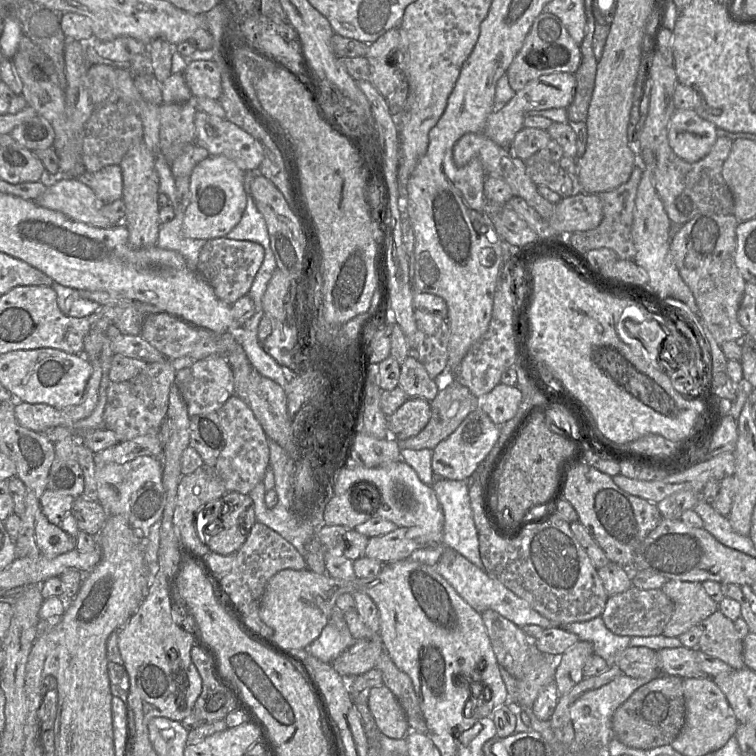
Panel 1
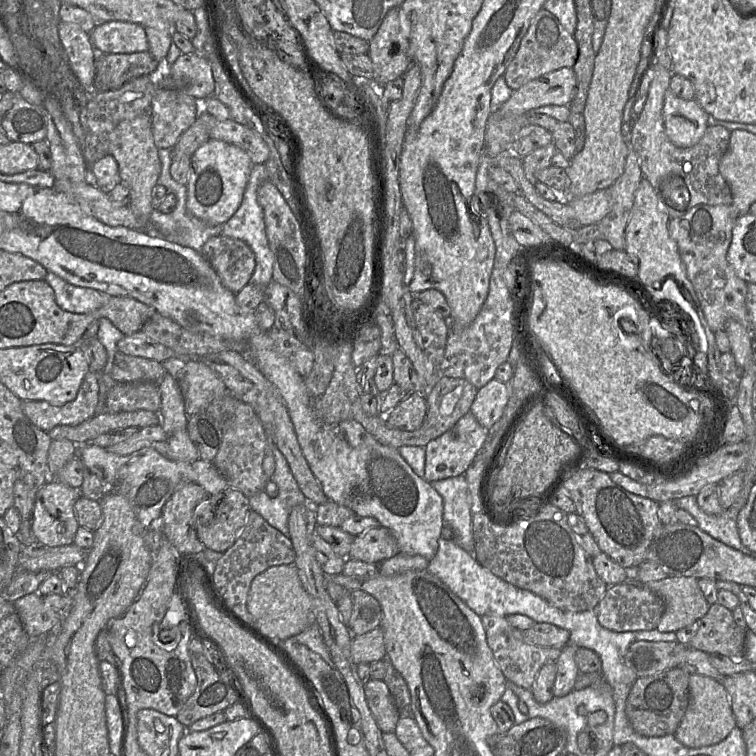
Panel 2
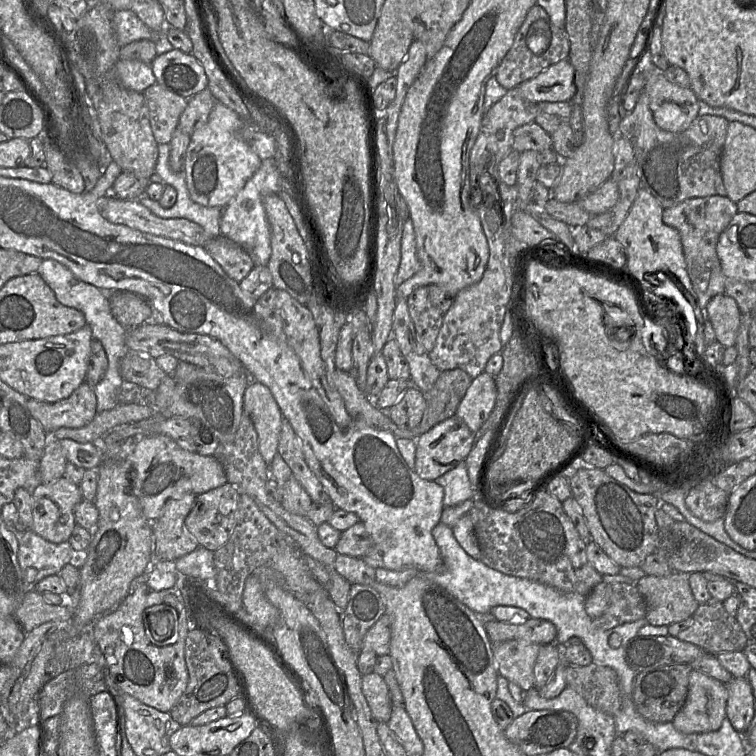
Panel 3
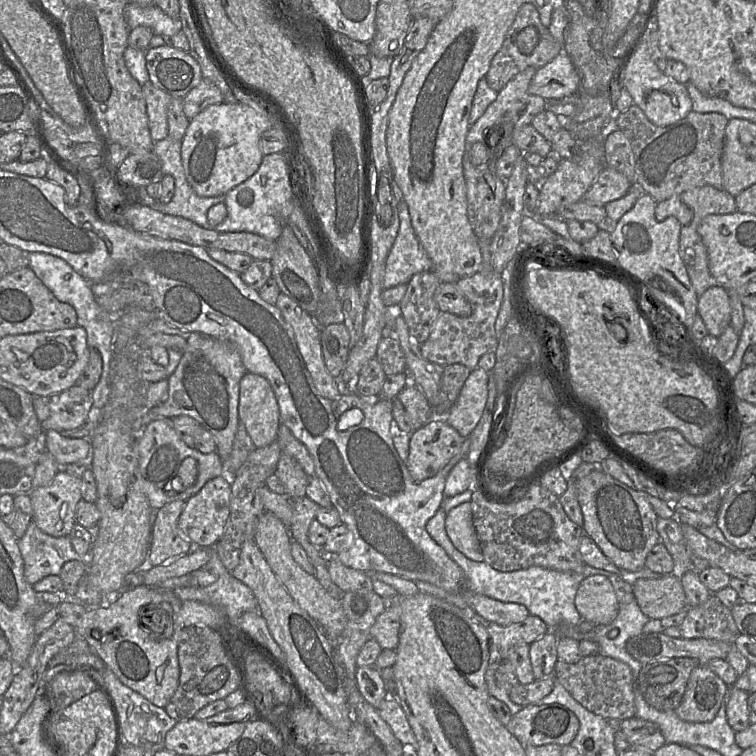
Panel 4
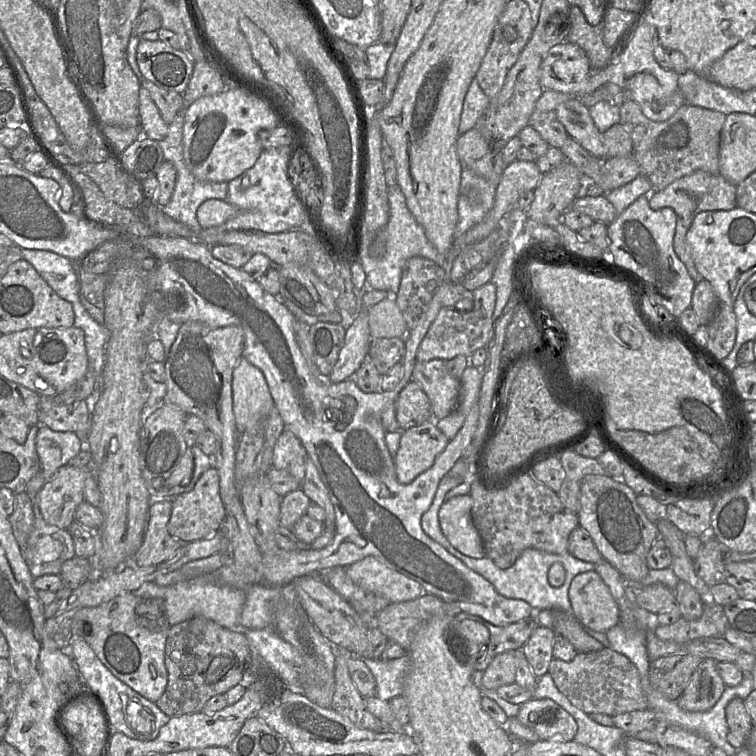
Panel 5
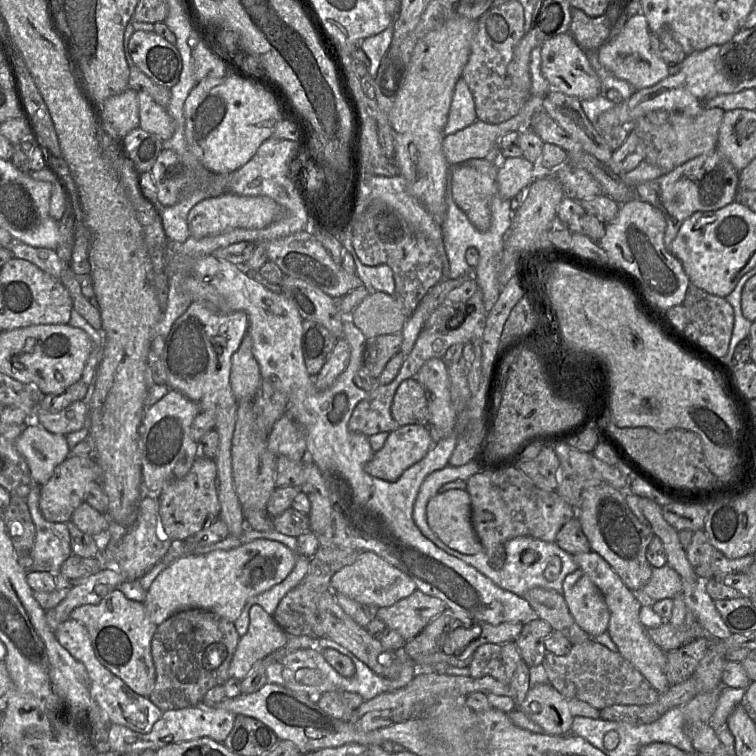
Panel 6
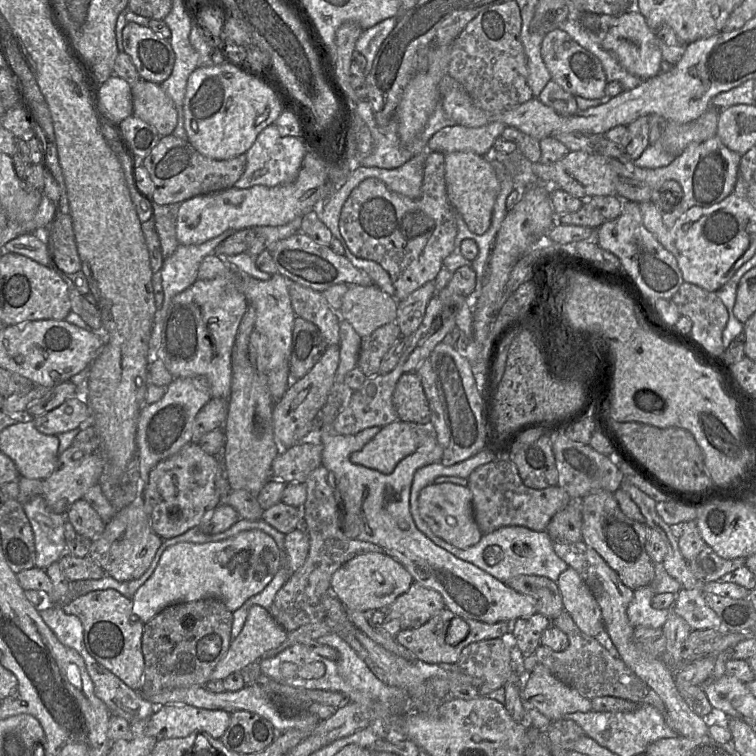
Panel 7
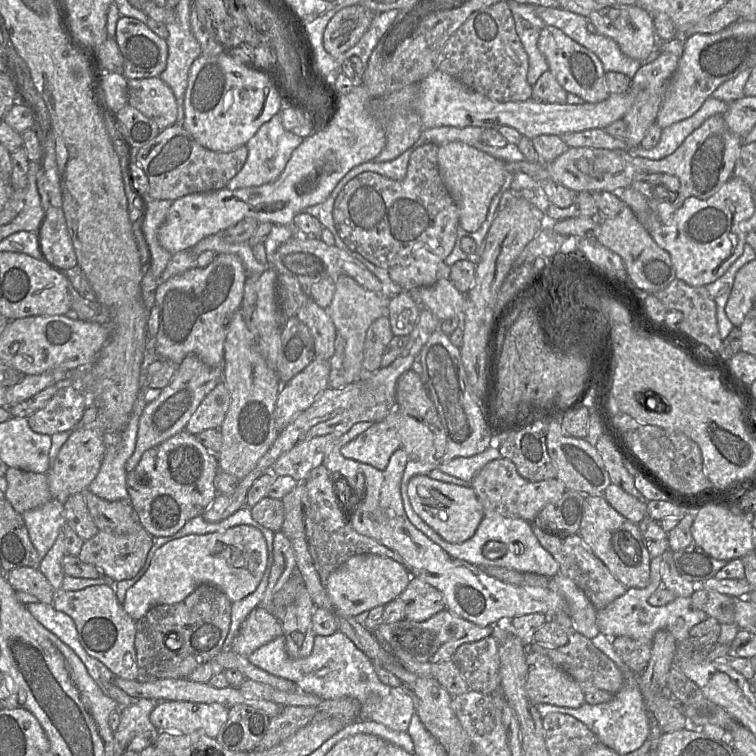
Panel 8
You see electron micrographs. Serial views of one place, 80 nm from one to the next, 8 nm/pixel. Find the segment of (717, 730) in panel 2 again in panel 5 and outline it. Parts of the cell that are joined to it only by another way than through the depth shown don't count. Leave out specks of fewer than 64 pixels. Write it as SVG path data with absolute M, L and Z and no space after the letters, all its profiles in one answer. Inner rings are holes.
M703 659L678 699L680 708L687 712L705 712L720 699L725 684L717 672L717 661Z

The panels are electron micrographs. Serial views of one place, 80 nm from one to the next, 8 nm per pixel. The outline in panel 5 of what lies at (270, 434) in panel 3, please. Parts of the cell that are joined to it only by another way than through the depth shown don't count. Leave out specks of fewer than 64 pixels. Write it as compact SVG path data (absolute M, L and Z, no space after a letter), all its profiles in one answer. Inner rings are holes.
M245 357L234 368L232 394L238 432L258 426L275 407L265 376Z

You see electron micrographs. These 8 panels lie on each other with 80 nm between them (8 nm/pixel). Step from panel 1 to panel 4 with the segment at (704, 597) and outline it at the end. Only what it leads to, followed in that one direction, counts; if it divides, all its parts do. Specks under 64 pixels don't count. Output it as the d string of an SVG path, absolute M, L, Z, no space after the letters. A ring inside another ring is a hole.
M675 574L640 578L633 584L633 593L641 611L650 620L661 620L687 609L681 579Z

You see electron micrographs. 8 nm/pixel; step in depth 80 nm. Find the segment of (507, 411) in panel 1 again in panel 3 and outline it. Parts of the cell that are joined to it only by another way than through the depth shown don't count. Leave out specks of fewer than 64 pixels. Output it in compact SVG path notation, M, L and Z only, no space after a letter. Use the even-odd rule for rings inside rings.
M482 372L472 379L455 416L476 433L489 418L496 403L497 388L495 377Z

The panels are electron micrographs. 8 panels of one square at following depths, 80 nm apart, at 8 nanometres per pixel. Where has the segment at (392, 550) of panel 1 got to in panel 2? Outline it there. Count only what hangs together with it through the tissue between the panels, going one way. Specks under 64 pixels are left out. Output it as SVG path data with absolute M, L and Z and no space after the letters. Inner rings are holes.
M382 526L363 531L354 538L348 558L380 564L399 553L395 537Z

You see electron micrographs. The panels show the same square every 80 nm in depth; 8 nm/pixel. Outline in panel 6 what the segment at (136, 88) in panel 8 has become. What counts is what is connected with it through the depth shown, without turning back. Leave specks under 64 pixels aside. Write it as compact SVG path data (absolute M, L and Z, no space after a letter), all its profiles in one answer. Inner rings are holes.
M137 92L139 105L139 127L152 133L162 141L168 140L174 133L174 122L166 108L157 104L146 92Z

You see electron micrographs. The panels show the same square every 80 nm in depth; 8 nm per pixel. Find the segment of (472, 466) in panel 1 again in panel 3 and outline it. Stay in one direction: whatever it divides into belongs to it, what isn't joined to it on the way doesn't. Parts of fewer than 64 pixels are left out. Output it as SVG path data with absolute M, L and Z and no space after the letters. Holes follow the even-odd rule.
M456 416L440 422L416 439L414 472L424 480L435 481L465 461L475 439L476 434Z

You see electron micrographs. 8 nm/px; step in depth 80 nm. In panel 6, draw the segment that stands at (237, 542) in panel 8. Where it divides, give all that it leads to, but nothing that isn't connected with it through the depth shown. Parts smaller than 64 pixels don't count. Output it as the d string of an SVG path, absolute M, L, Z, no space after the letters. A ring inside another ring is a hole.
M257 538L231 550L203 555L183 555L169 564L153 581L143 602L150 620L161 624L173 614L204 609L235 622L251 597L284 581L294 569L298 554L280 542Z

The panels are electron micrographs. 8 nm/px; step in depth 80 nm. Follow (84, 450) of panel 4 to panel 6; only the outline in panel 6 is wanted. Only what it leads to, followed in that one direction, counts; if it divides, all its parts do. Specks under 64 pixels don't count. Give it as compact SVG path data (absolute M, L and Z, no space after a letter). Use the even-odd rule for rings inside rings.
M34 420L22 426L16 448L27 461L33 483L42 486L53 476L56 467L69 457L71 449L65 435L51 433Z

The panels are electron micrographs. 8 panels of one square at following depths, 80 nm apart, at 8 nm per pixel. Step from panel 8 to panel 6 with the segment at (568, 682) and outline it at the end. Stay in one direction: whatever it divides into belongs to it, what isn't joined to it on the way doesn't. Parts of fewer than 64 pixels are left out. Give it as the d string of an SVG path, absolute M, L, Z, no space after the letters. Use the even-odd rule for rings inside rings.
M550 683L531 686L517 709L553 736L569 735L575 716L601 718L600 710L583 701L565 698Z

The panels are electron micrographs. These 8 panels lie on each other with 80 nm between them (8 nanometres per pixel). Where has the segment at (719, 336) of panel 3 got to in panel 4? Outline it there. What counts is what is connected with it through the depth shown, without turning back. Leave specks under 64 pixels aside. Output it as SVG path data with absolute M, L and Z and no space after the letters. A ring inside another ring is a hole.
M713 286L698 297L698 315L708 333L718 338L731 322L731 306L728 293L721 286Z

